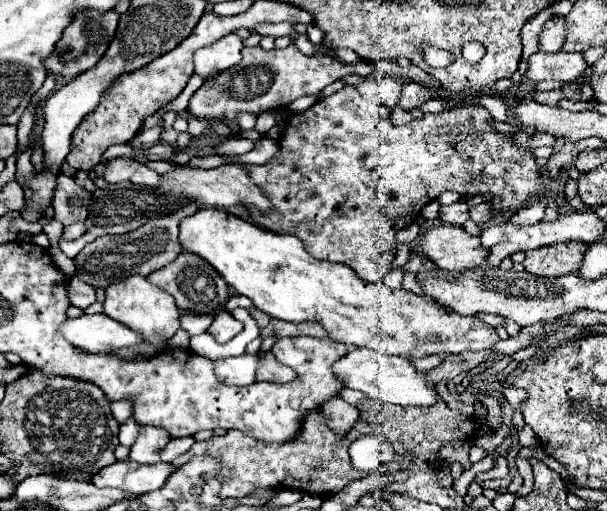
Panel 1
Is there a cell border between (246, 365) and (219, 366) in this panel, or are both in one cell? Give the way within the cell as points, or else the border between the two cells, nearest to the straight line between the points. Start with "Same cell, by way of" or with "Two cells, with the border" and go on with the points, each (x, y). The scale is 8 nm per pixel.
Same cell, by way of (233, 372)

